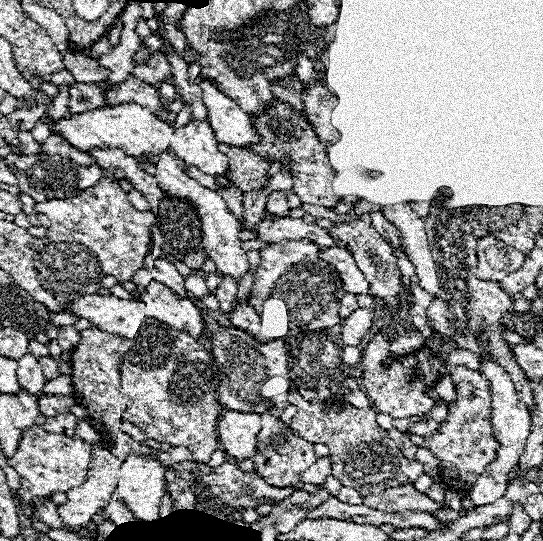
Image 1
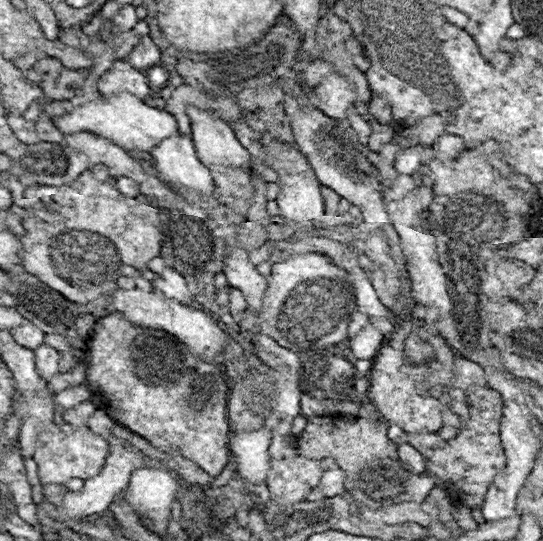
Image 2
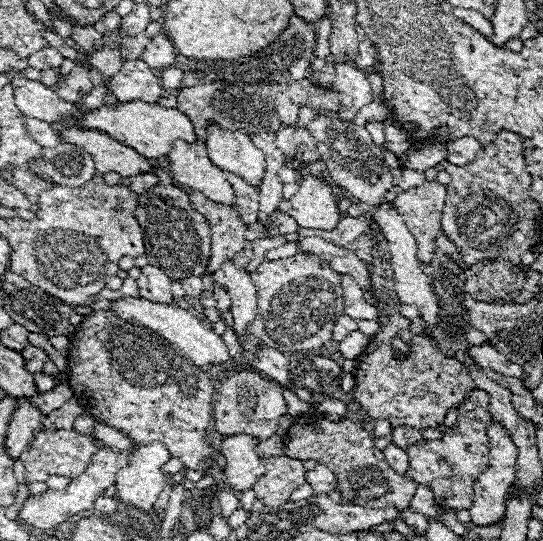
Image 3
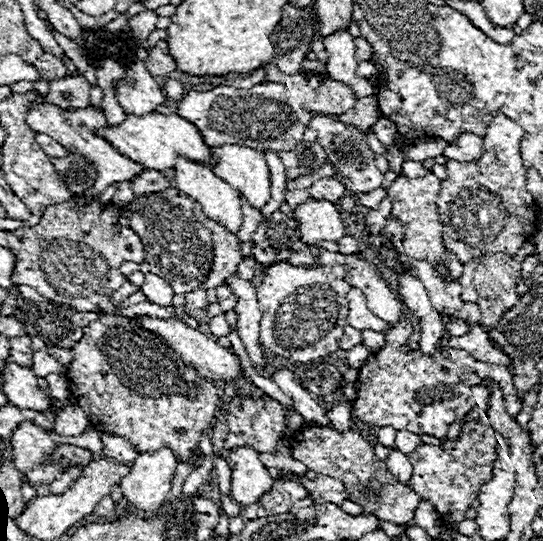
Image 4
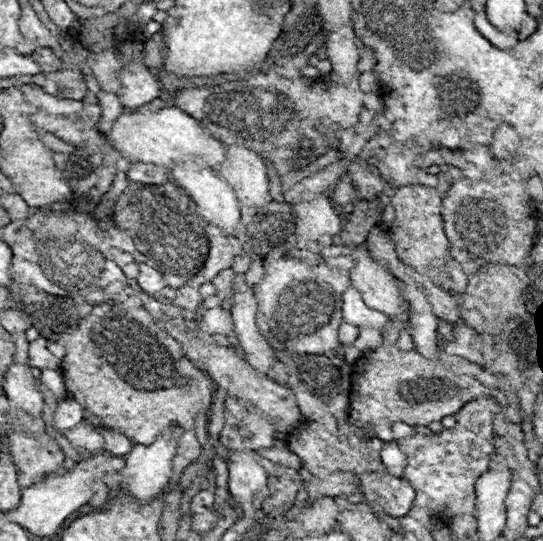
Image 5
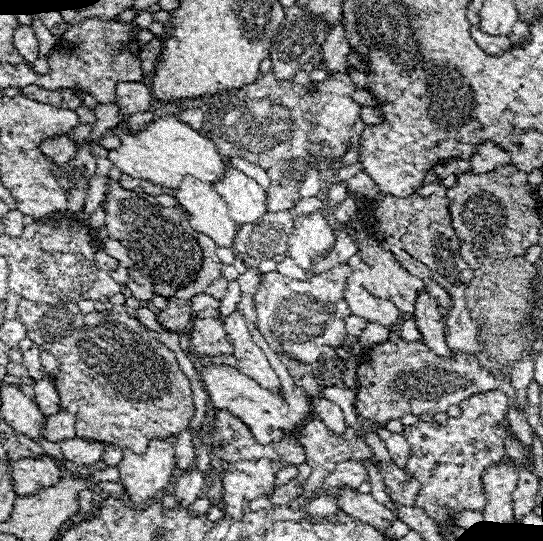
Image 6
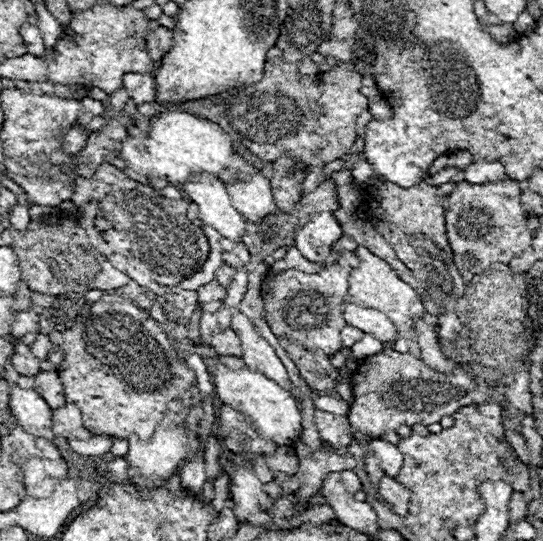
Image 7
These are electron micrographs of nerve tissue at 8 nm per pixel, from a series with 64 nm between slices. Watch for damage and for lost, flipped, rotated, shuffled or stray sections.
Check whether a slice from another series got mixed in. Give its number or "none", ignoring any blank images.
none

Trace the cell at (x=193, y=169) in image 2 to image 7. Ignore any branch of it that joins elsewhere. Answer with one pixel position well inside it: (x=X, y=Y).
(x=215, y=209)

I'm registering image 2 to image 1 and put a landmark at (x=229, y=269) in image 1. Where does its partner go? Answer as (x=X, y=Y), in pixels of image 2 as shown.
(x=240, y=282)

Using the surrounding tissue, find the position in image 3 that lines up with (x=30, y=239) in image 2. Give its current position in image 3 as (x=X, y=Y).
(x=16, y=238)

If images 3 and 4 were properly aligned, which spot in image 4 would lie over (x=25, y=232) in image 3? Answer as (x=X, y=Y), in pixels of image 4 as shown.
(x=29, y=240)

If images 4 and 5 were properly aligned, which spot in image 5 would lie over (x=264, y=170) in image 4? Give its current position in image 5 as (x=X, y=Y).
(x=260, y=162)

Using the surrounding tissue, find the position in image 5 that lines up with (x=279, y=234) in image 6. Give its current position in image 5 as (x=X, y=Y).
(x=285, y=224)

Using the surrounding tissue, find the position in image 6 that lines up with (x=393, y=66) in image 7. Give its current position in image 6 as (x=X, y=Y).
(x=387, y=76)

